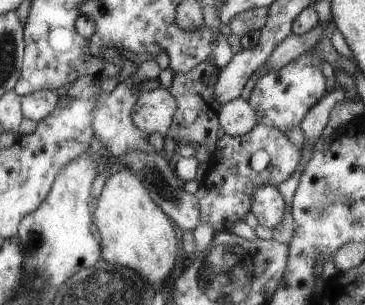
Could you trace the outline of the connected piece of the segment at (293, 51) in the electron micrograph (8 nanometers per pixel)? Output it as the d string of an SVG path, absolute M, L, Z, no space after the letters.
M320 22L317 27L311 28L308 32L301 35L293 35L288 33L288 36L267 56L266 70L275 71L283 67L286 63L293 61L303 52L308 51L316 44L318 37L321 34Z

